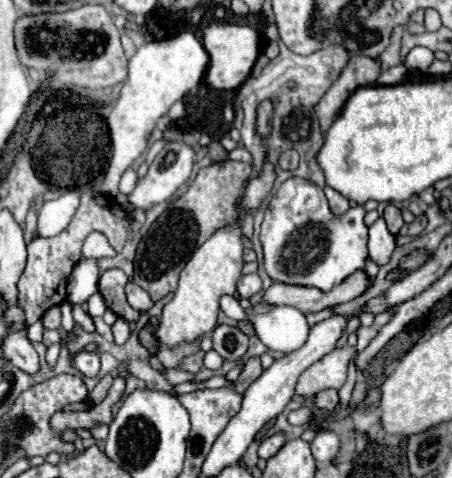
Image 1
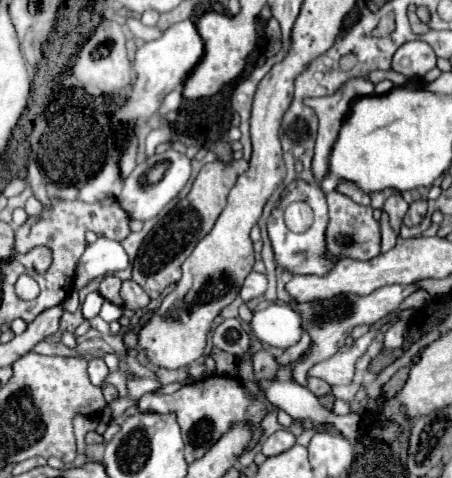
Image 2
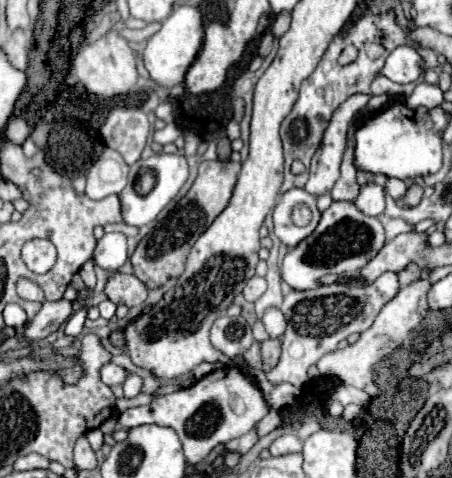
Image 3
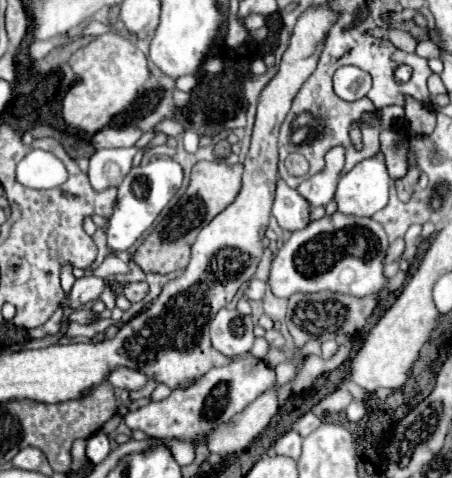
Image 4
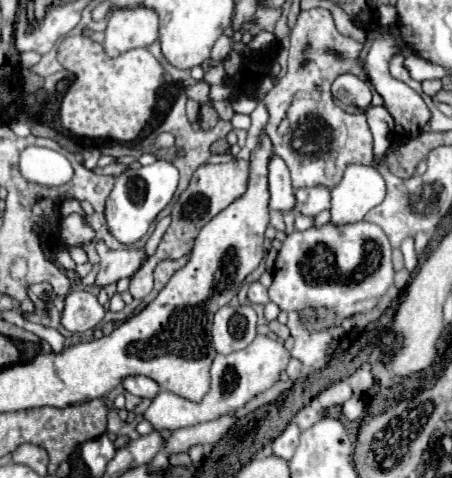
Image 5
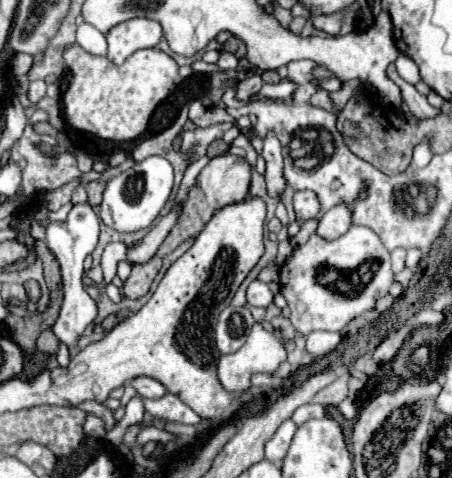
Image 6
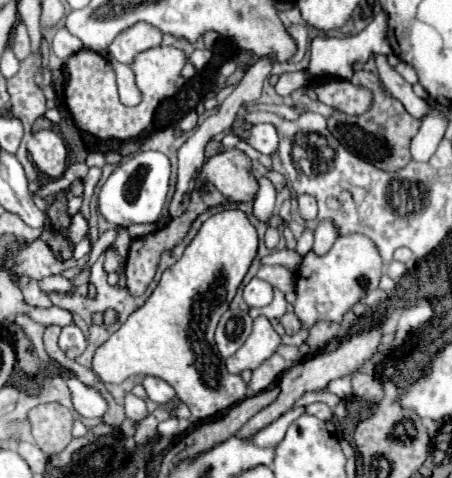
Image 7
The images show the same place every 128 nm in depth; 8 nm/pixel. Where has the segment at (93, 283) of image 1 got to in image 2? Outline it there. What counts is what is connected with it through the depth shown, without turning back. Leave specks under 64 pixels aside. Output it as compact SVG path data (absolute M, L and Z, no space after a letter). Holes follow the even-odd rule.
M98 236L98 240L94 244L90 244L86 248L86 252L82 254L78 268L76 268L74 284L80 290L92 278L120 272L126 266L128 266L128 254L122 248L122 244L116 240L108 240L108 238Z

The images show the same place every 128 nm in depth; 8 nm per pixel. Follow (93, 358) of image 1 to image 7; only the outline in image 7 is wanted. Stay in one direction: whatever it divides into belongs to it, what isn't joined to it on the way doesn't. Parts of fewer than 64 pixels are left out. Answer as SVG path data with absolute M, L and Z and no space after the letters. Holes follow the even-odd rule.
M146 376L142 384L144 384L144 388L146 388L148 398L154 400L156 404L160 404L160 406L164 406L164 404L168 404L170 400L176 398L174 388L172 388L168 382L164 382L164 380L156 378L156 376Z

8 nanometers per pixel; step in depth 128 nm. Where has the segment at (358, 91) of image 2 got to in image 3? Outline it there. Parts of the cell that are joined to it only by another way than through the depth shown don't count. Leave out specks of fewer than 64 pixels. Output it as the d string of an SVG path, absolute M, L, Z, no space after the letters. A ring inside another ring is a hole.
M354 94L350 96L332 116L332 122L324 134L324 140L312 158L310 166L310 180L306 182L304 190L312 196L330 194L336 180L340 178L340 162L346 150L346 132L354 122L358 110L368 104L370 96Z

